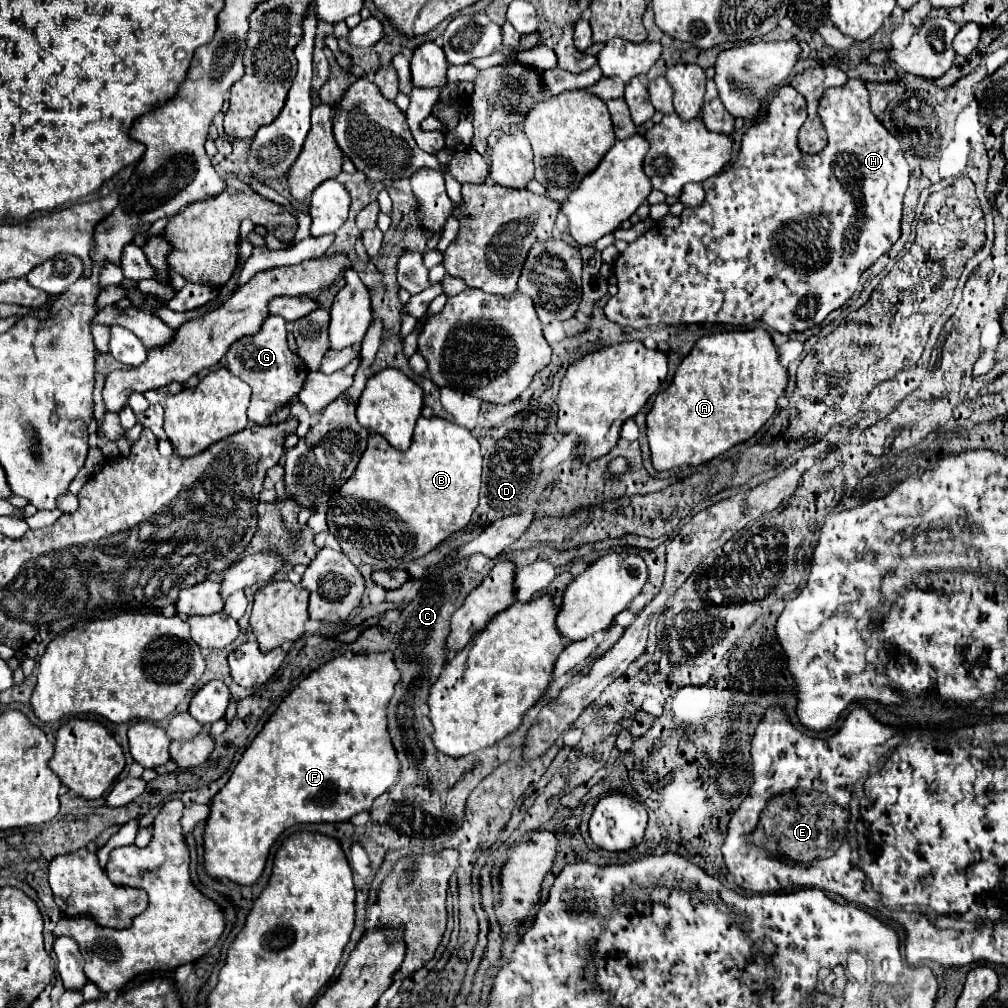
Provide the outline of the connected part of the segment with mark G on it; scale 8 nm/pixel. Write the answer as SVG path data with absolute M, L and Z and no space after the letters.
M268 316L258 334L236 340L230 346L226 360L226 368L252 388L252 400L248 406L248 420L252 424L268 424L274 410L282 408L298 396L308 376L308 366L304 364L304 360L286 344L286 322L280 316Z

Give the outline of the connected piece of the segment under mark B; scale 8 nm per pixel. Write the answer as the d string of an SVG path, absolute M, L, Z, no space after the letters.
M432 416L432 418L422 418L416 422L416 428L414 428L414 438L412 438L412 446L406 450L406 452L400 452L396 448L392 448L384 438L376 436L376 434L370 434L368 438L368 448L364 450L354 474L350 476L350 480L346 480L346 484L340 488L338 496L330 498L328 500L328 530L330 534L336 536L336 540L340 542L344 554L360 564L370 564L378 570L394 570L394 568L402 568L404 564L416 560L416 558L422 558L426 556L430 550L434 550L440 542L444 542L450 534L466 528L466 524L470 522L472 518L472 512L476 510L478 506L478 492L480 492L480 476L482 476L482 452L480 452L480 444L478 440L470 434L470 430L462 428L462 426L456 426L454 422L446 420L446 418L438 418L438 416Z

